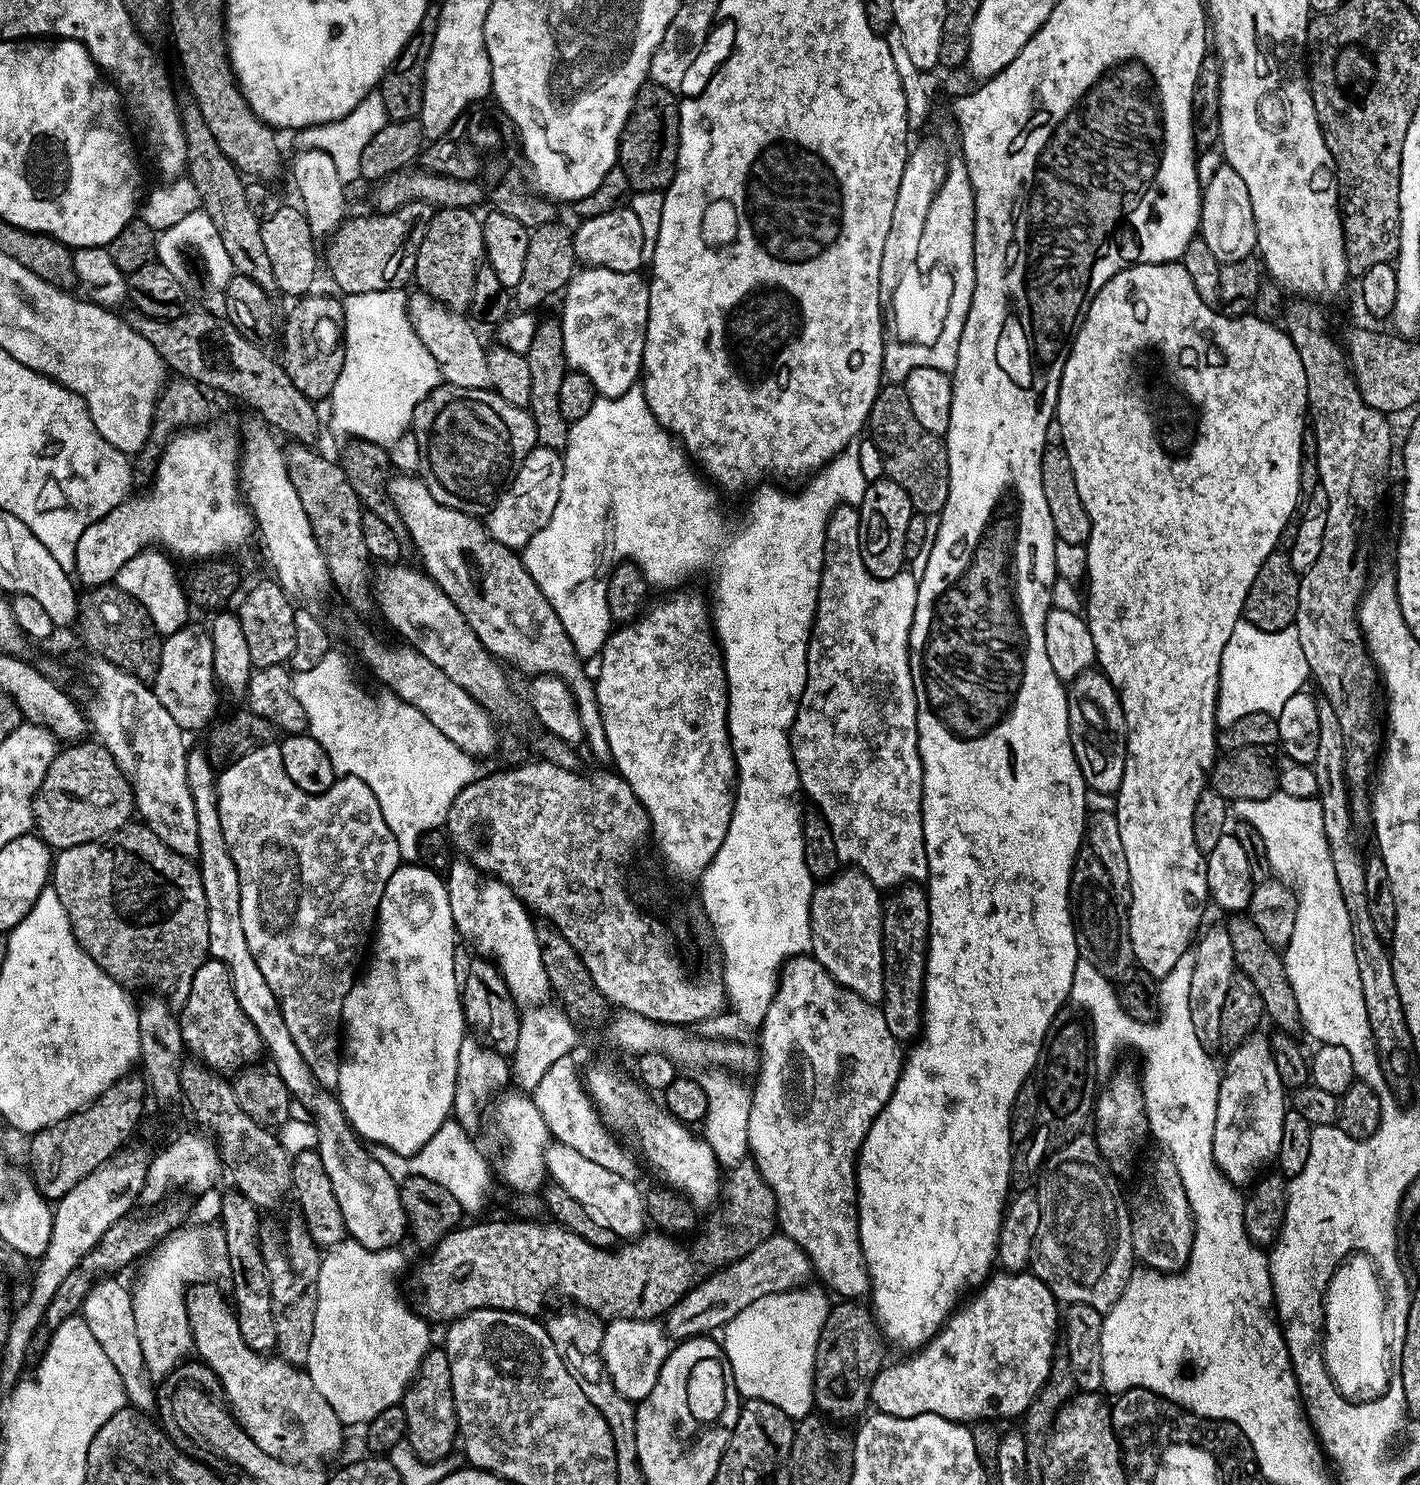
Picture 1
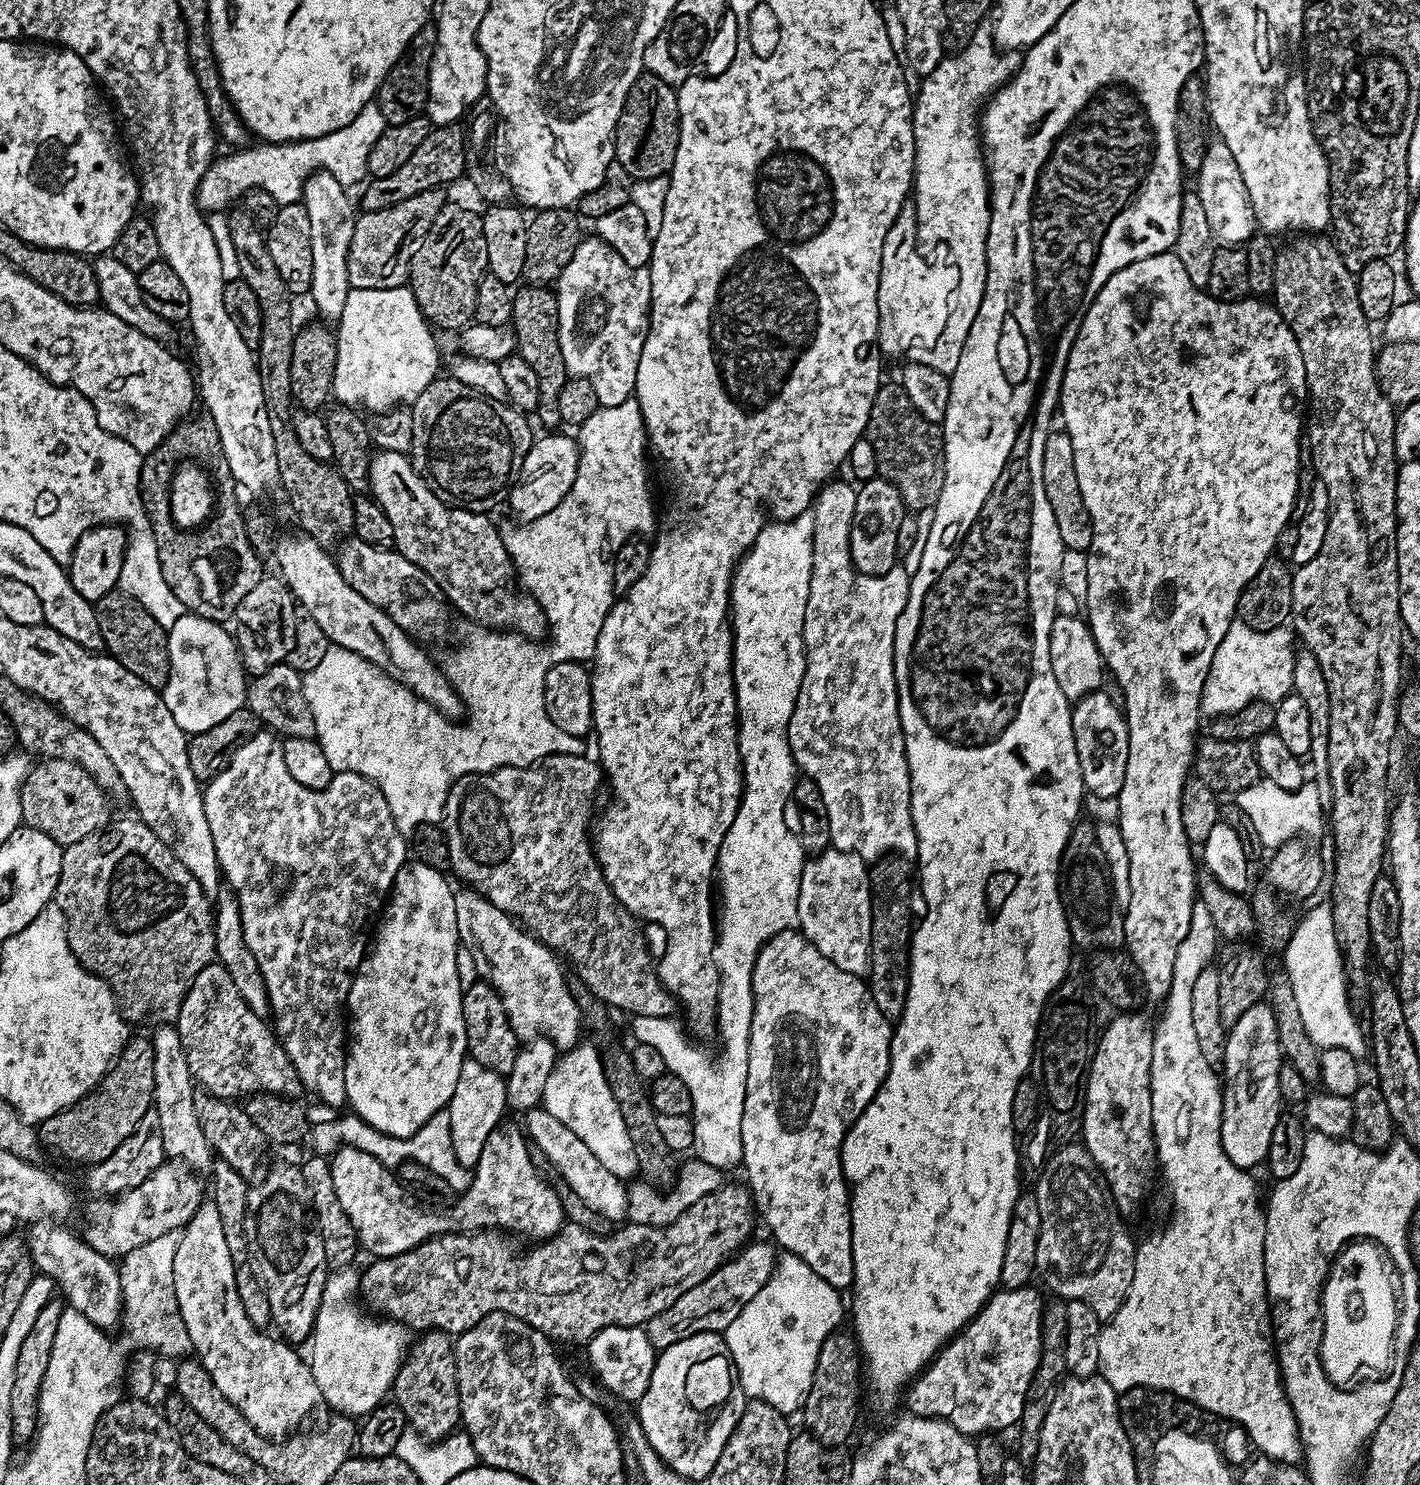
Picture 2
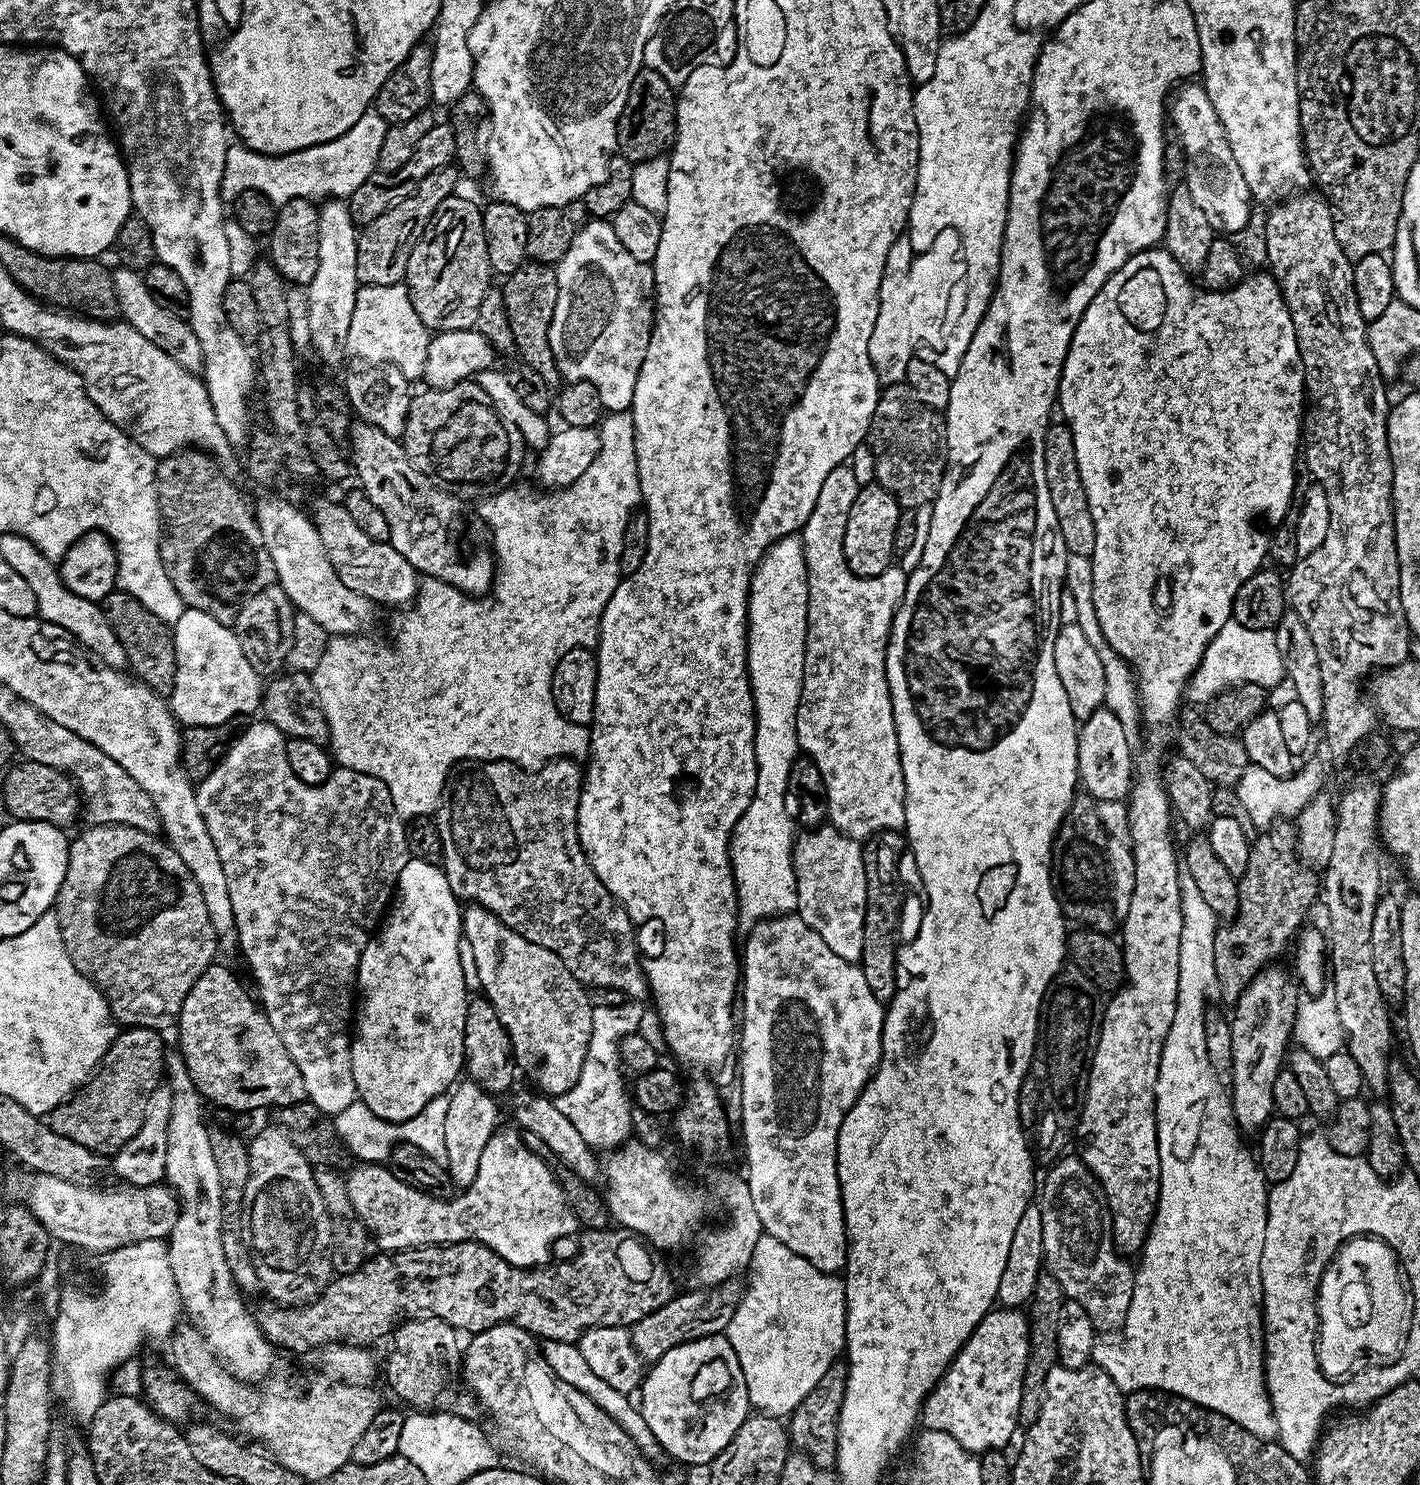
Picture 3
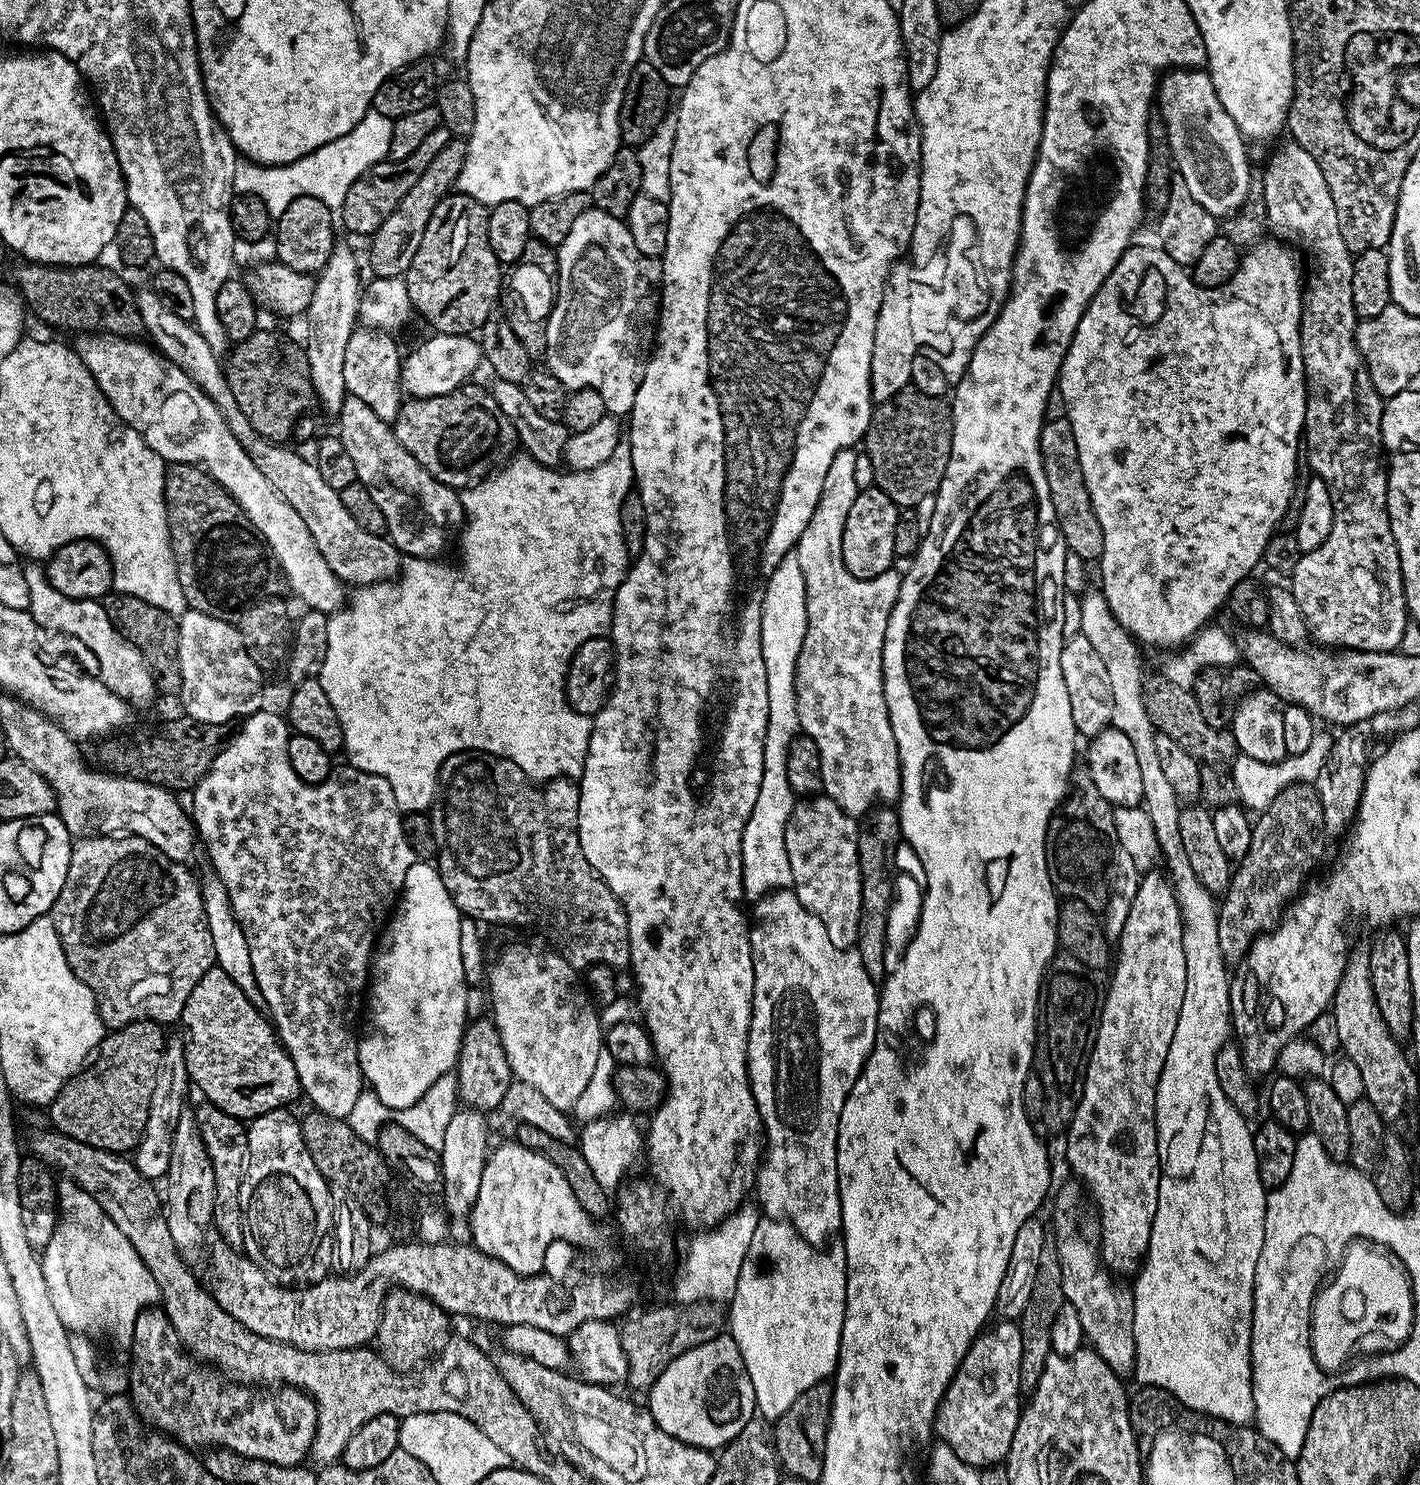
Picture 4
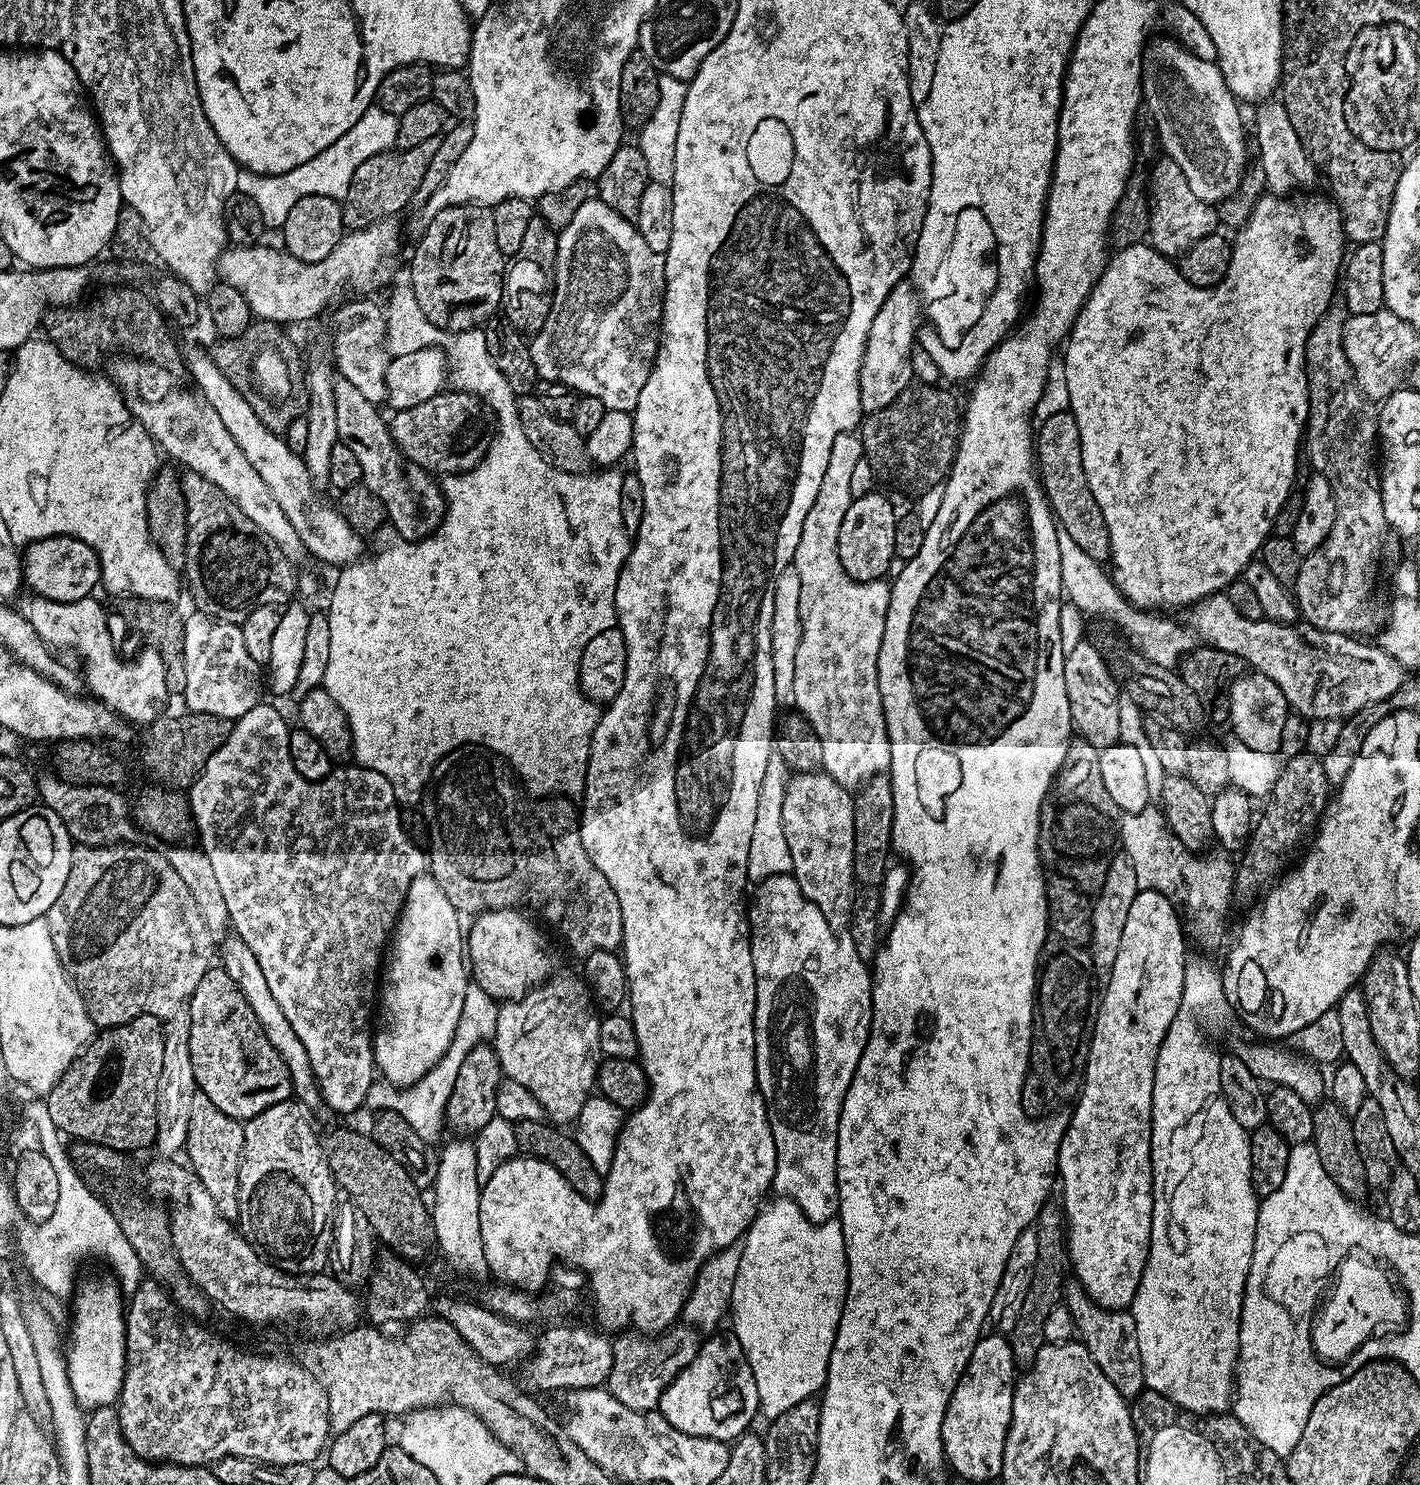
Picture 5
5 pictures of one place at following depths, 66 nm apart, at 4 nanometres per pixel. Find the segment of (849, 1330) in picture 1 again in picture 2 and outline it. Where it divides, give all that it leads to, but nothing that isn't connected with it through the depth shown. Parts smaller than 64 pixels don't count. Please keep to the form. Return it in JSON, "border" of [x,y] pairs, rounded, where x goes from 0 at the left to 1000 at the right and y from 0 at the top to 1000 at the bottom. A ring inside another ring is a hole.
{"border":[[[599,896],[585,897],[576,912],[576,920],[570,936],[566,942],[565,961],[571,967],[579,970],[582,975],[592,975],[600,967],[603,962],[603,953],[606,951],[606,935],[607,937],[607,914],[602,899]]]}

